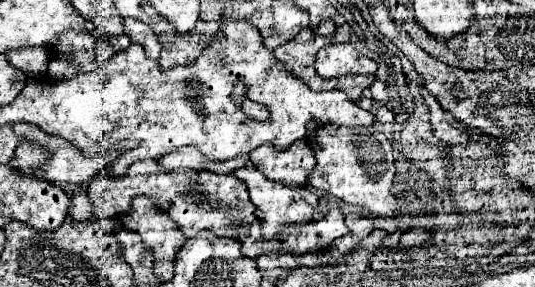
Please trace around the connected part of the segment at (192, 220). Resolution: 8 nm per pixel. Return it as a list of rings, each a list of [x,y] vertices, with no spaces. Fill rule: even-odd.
[[[156,159],[136,161],[118,179],[110,175],[108,169],[100,171],[88,187],[88,197],[94,205],[96,217],[106,219],[126,213],[130,209],[132,195],[142,193],[148,195],[162,211],[166,211],[188,239],[196,237],[198,231],[208,229],[218,237],[236,237],[246,257],[258,257],[260,251],[272,249],[264,247],[264,237],[258,225],[262,223],[262,211],[250,203],[246,185],[240,179],[236,179],[234,175],[216,175],[206,169],[176,169],[168,173],[156,163]]]

